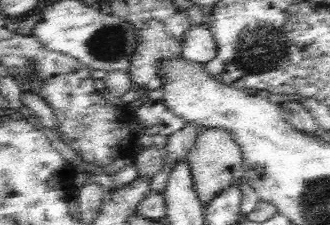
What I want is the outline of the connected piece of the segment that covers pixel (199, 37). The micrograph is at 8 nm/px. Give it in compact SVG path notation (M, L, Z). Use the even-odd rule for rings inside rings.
M194 24L186 30L182 42L182 59L206 64L216 56L217 44L206 24Z

